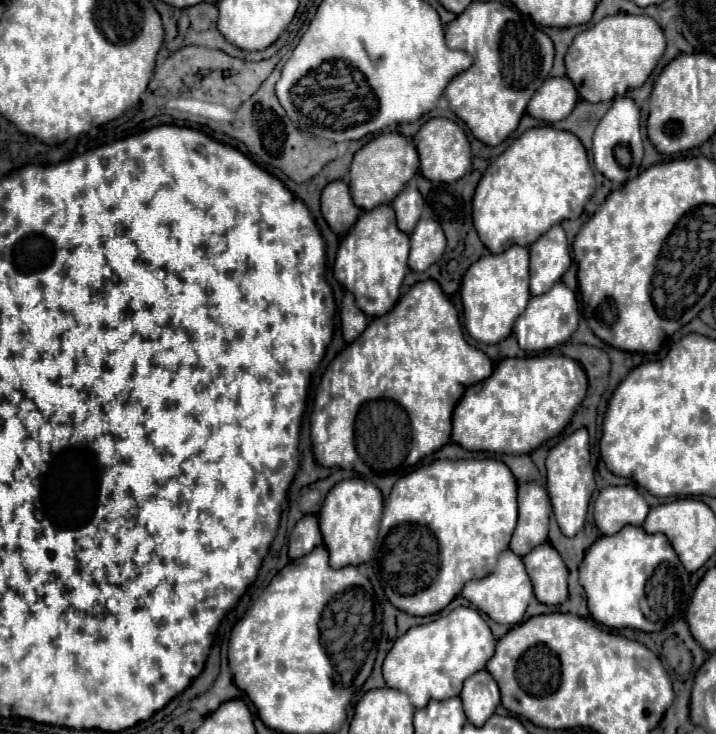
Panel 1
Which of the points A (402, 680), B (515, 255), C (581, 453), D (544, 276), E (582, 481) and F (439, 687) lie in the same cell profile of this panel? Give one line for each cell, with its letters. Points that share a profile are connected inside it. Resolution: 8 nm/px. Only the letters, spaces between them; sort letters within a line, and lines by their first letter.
A F
B
C E
D

